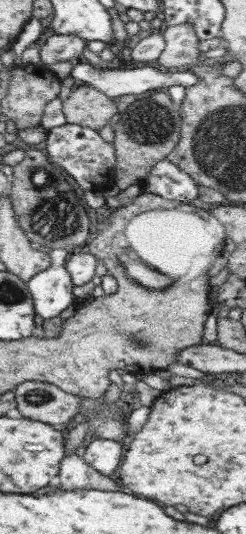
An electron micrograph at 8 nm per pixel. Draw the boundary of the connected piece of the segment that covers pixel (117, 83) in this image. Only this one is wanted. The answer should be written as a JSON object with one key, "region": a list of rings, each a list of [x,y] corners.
{"region":[[[79,60],[74,62],[69,76],[73,78],[76,84],[82,83],[91,85],[101,89],[109,97],[125,96],[125,94],[133,94],[137,98],[145,96],[152,92],[171,87],[189,87],[199,84],[199,75],[194,73],[191,69],[182,70],[163,70],[158,65],[154,66],[144,65],[143,67],[135,67],[133,69],[117,68],[117,69],[101,69],[94,68],[94,65]]]}

